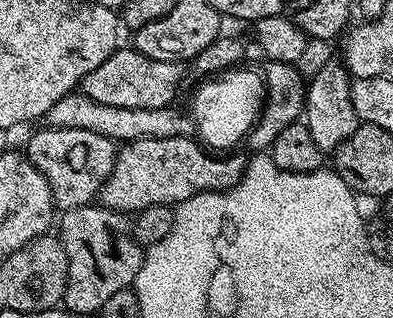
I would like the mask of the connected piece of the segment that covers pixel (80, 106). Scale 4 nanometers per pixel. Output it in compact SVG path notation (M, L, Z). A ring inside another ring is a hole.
M81 91L64 95L64 99L60 99L47 111L44 121L51 129L96 131L96 135L104 135L115 143L138 141L141 137L190 137L192 133L191 118L185 112L182 114L178 107L165 109L108 107L108 103L96 103Z

